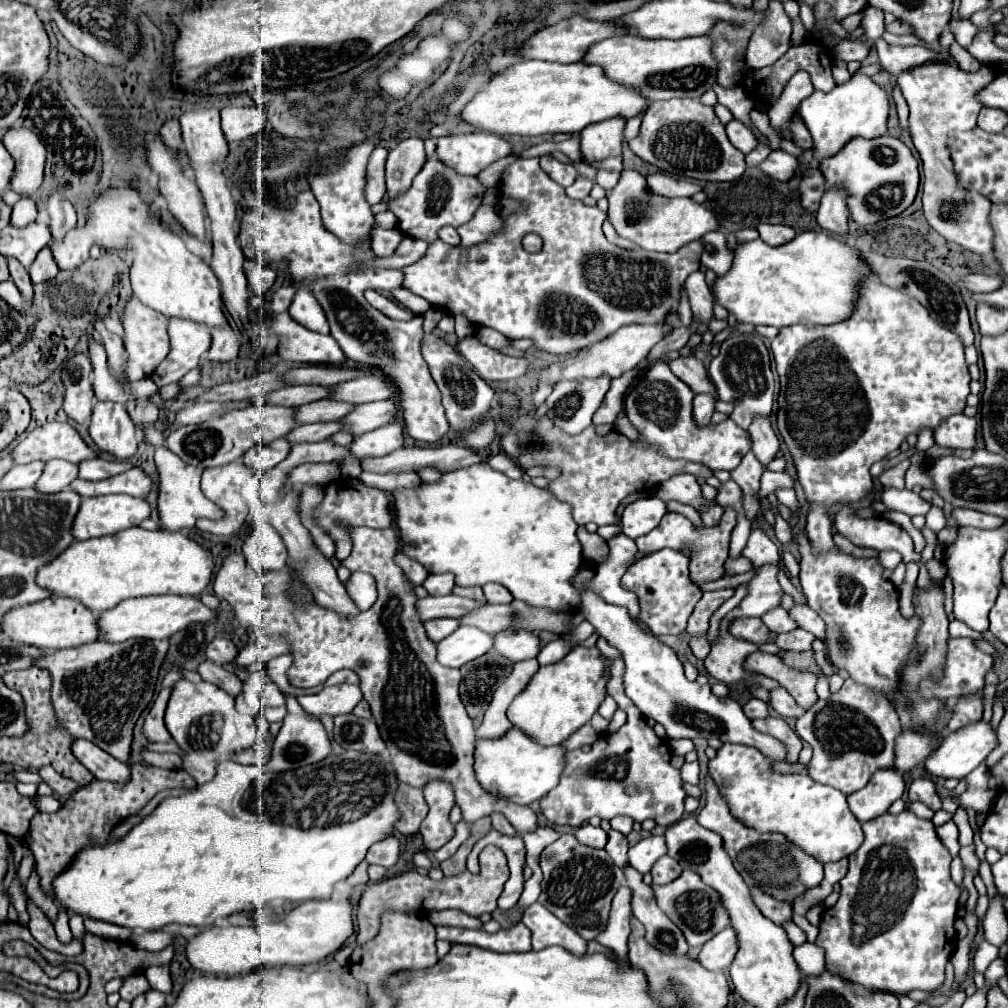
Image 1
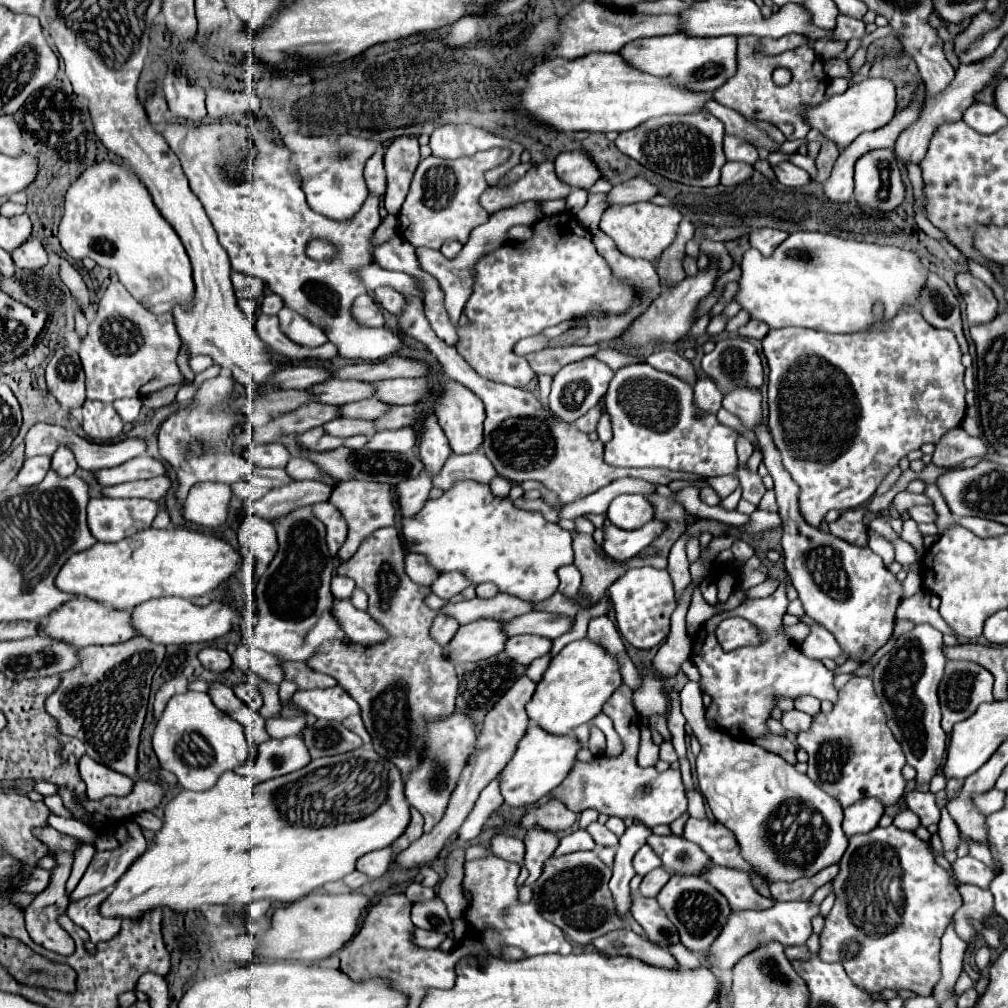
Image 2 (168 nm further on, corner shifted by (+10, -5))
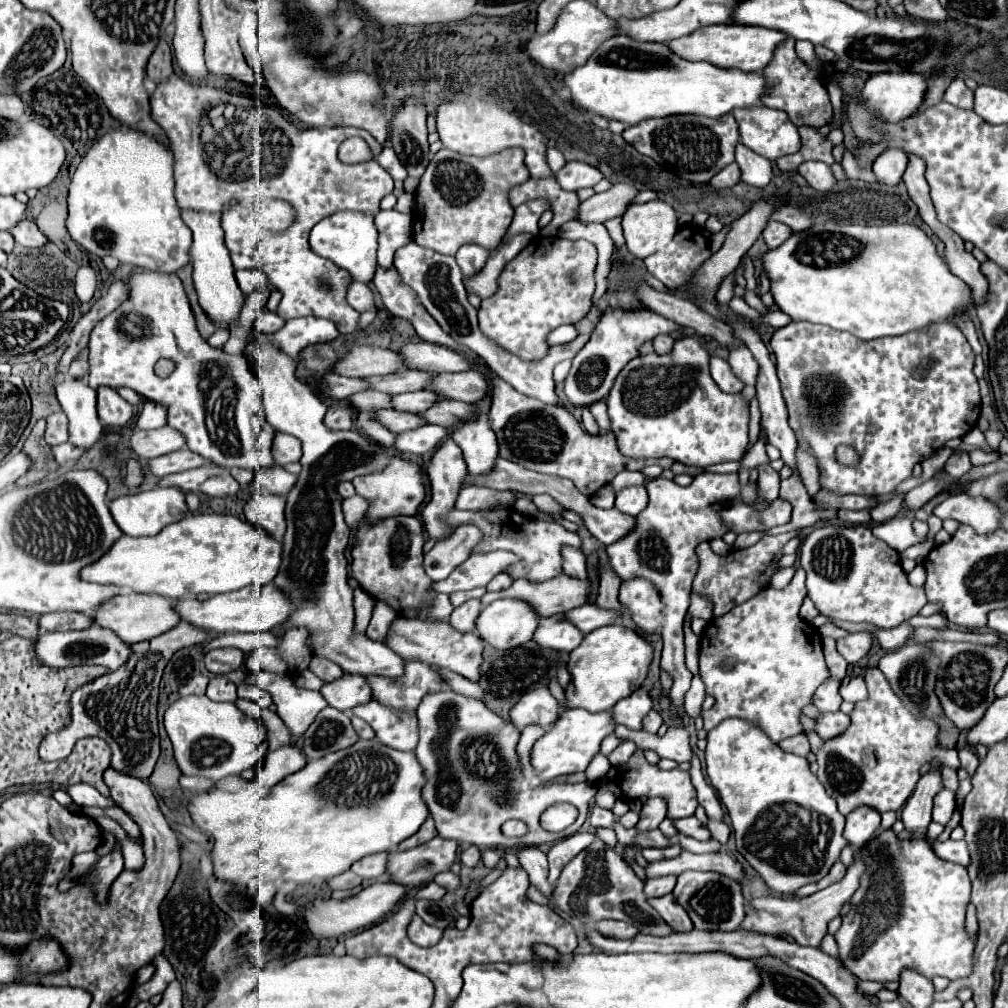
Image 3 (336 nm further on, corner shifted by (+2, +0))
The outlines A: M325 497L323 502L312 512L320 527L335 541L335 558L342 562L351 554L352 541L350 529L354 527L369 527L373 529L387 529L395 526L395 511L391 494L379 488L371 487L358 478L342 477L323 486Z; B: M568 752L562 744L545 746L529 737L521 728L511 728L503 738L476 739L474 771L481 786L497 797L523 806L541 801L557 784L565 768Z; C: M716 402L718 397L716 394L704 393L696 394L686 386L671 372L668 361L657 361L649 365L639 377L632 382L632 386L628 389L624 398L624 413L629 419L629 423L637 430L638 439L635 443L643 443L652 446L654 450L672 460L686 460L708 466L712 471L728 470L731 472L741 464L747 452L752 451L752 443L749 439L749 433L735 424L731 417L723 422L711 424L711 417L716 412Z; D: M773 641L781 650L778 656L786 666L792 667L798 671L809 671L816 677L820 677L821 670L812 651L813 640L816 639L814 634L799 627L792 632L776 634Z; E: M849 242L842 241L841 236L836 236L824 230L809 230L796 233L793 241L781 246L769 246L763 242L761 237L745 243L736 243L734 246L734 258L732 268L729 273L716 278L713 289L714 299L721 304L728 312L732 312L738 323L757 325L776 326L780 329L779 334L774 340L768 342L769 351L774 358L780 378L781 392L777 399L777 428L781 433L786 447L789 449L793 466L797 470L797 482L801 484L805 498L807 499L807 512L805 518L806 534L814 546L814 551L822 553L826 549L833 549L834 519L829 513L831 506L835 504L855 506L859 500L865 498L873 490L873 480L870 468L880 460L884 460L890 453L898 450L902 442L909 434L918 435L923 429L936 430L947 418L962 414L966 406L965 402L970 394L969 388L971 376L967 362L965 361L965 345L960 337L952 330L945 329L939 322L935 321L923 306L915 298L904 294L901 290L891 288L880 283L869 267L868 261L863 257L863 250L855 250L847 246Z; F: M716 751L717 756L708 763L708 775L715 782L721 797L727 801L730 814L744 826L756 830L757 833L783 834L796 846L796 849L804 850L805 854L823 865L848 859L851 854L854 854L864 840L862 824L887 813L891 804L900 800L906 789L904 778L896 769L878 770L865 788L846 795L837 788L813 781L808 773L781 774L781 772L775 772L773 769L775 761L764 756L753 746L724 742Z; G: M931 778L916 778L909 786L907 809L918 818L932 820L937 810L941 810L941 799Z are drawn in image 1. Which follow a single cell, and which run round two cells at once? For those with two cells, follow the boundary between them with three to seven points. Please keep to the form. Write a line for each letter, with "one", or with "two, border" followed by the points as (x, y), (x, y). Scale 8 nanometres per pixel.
A: one
B: one
C: two, border (695, 395), (692, 400), (692, 415), (694, 419), (701, 425), (710, 423)
D: two, border (781, 650), (796, 651), (811, 651)
E: two, border (873, 276), (864, 282), (852, 314), (843, 321), (829, 325), (795, 323), (780, 329)
F: two, border (847, 795), (848, 808), (861, 824)
G: two, border (909, 802), (921, 801), (935, 812)

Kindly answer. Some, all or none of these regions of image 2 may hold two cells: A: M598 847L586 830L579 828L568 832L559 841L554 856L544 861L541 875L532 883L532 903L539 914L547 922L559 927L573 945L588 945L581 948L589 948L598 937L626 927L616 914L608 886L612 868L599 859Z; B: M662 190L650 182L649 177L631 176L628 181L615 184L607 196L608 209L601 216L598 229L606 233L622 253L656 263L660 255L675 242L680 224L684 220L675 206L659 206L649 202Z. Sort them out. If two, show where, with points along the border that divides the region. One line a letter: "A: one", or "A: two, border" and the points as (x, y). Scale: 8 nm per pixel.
A: two, border (595, 850), (574, 850), (554, 856)
B: two, border (648, 201), (628, 203), (608, 204)

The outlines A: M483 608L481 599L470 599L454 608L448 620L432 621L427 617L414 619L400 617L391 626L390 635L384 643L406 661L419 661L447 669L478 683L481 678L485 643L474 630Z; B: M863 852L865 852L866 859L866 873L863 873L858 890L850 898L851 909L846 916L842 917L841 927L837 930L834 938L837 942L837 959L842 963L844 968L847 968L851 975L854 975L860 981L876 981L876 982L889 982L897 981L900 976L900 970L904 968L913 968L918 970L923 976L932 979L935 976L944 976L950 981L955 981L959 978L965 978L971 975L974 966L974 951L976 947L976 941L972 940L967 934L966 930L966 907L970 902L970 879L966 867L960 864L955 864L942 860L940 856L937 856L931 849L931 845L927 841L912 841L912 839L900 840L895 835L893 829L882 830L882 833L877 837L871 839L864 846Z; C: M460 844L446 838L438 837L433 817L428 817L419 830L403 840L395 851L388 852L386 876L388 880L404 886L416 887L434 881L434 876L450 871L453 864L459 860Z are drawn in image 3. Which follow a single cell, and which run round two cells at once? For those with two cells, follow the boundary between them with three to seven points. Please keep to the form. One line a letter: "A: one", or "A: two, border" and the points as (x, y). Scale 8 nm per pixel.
A: two, border (447, 621), (460, 630), (473, 632)
B: one
C: two, border (437, 837), (435, 836), (424, 843), (408, 849), (397, 850)

